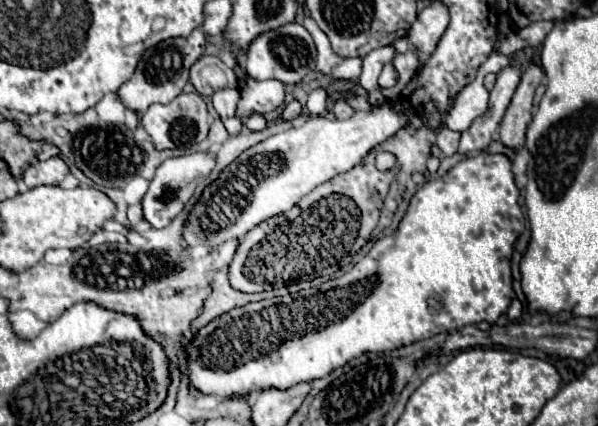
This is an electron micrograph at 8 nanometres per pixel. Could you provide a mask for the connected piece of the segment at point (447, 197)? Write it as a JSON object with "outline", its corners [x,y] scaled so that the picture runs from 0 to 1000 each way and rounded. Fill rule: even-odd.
{"outline":[[[801,354],[788,369],[778,369],[774,378],[768,378],[761,392],[754,392],[744,411],[737,411],[734,420],[721,420],[714,430],[707,430],[697,453],[687,462],[684,486],[677,509],[667,519],[667,533],[657,552],[640,556],[634,566],[624,570],[620,589],[600,613],[594,617],[594,627],[587,636],[580,636],[574,650],[567,655],[554,655],[533,674],[513,678],[513,683],[500,683],[490,692],[477,692],[477,697],[457,697],[457,702],[443,702],[443,707],[430,707],[430,711],[413,711],[400,725],[390,725],[376,739],[370,739],[366,749],[353,754],[346,768],[339,768],[333,777],[333,786],[323,796],[323,805],[313,815],[316,824],[316,866],[319,866],[319,894],[323,908],[343,927],[356,923],[356,927],[376,927],[376,932],[393,932],[393,927],[410,927],[410,923],[423,923],[426,913],[443,913],[443,908],[463,908],[463,913],[480,913],[487,904],[497,904],[503,894],[523,894],[533,885],[550,880],[557,866],[574,862],[580,847],[587,847],[590,838],[600,838],[607,829],[617,824],[654,824],[654,819],[667,819],[674,810],[687,810],[694,800],[707,800],[717,796],[724,786],[734,786],[741,777],[754,777],[754,772],[768,772],[788,758],[828,758],[855,716],[855,707],[861,702],[861,683],[858,683],[858,650],[855,650],[855,603],[858,603],[858,575],[868,561],[871,542],[878,538],[878,505],[868,486],[868,439],[861,434],[861,406],[858,406],[858,387],[855,373],[841,359],[818,359],[818,354]]]}

